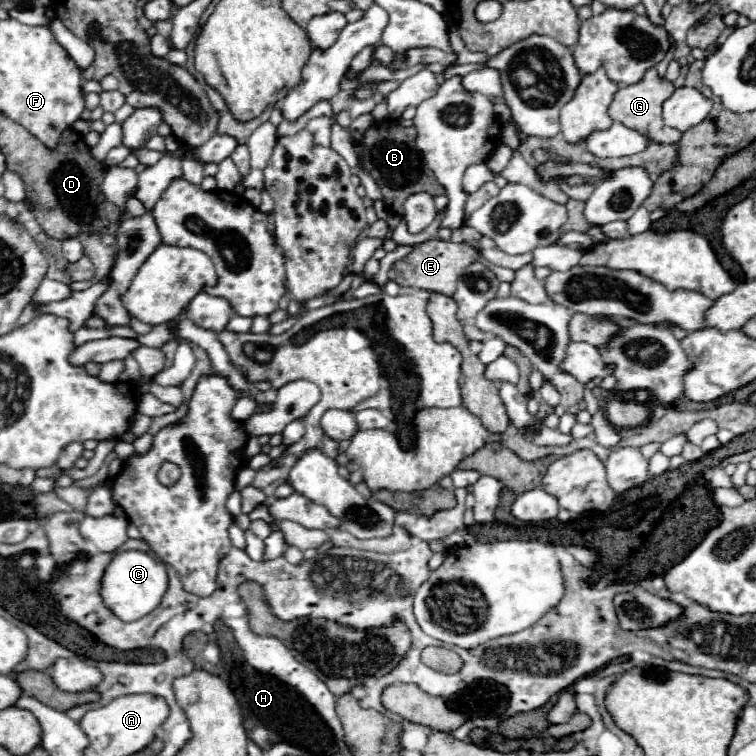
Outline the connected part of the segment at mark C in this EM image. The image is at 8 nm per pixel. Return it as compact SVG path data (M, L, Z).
M138 550L118 552L114 560L108 564L102 578L102 598L106 606L124 622L134 622L150 614L160 604L166 590L168 590L168 574L164 562Z

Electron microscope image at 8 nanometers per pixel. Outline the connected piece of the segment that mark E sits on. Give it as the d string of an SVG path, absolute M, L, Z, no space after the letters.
M440 238L426 240L414 248L410 256L404 260L394 262L394 266L388 272L388 278L394 280L400 286L414 286L414 288L424 288L430 292L440 292L444 296L452 296L456 290L458 274L472 262L478 260L478 252L468 246L468 244L454 244L454 242L444 242Z

